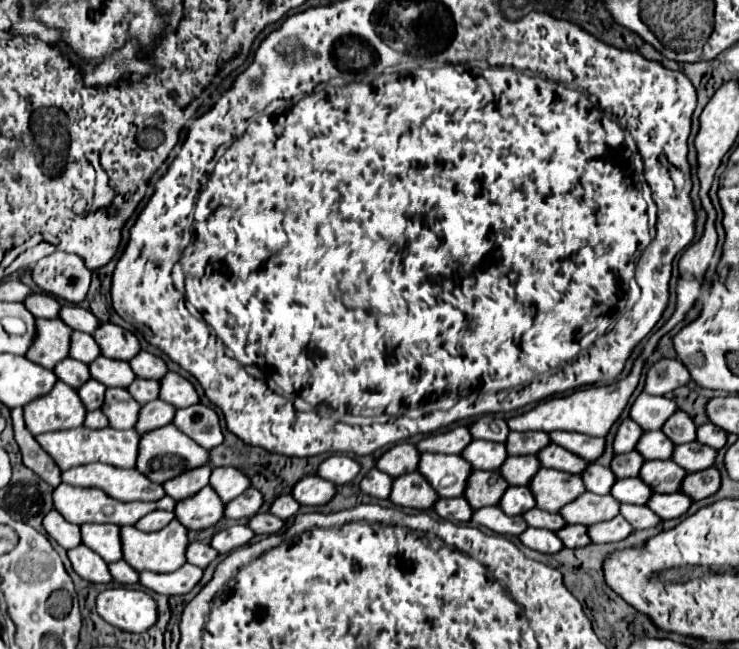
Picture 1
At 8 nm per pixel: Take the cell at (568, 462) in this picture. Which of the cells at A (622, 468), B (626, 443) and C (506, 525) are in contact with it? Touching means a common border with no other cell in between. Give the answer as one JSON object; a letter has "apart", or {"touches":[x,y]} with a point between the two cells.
{"A":"apart","B":"apart","C":"apart"}

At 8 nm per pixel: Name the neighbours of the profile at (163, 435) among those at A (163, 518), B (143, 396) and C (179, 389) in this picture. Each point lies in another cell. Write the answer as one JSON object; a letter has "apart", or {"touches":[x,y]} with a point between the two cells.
{"A":"apart","B":"apart","C":"apart"}

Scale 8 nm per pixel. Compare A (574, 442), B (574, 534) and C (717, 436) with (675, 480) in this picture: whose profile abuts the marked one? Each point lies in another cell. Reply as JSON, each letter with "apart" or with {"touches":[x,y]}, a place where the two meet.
{"A":"apart","B":"apart","C":"apart"}

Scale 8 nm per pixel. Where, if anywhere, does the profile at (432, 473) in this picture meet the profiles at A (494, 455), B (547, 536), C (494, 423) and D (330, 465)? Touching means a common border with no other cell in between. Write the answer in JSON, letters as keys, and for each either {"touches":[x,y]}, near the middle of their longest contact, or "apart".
{"A":{"touches":[467,461]},"B":"apart","C":"apart","D":"apart"}

